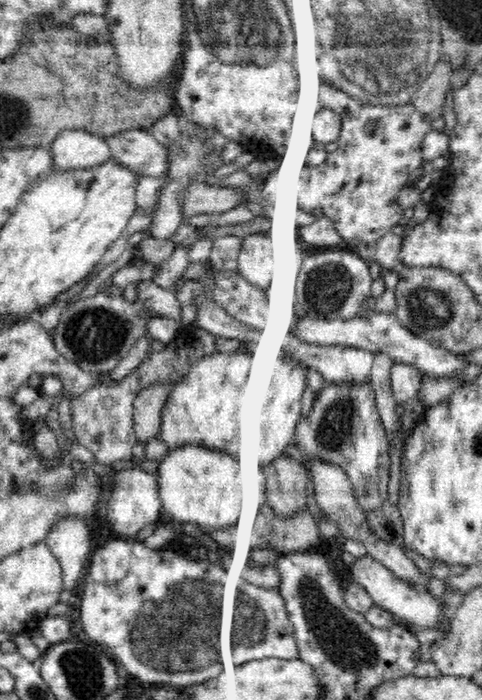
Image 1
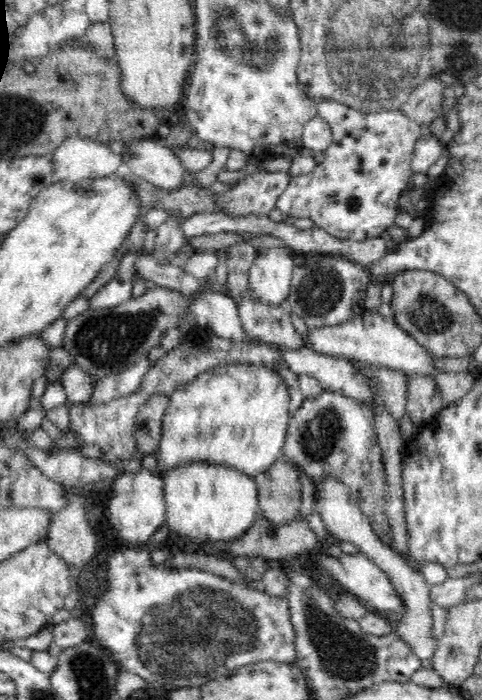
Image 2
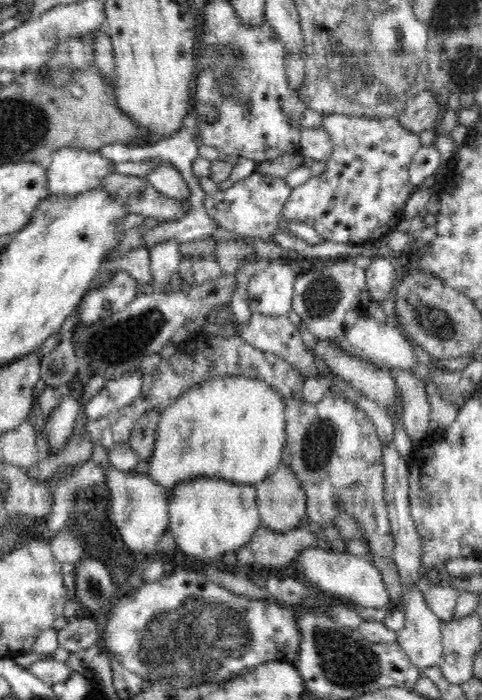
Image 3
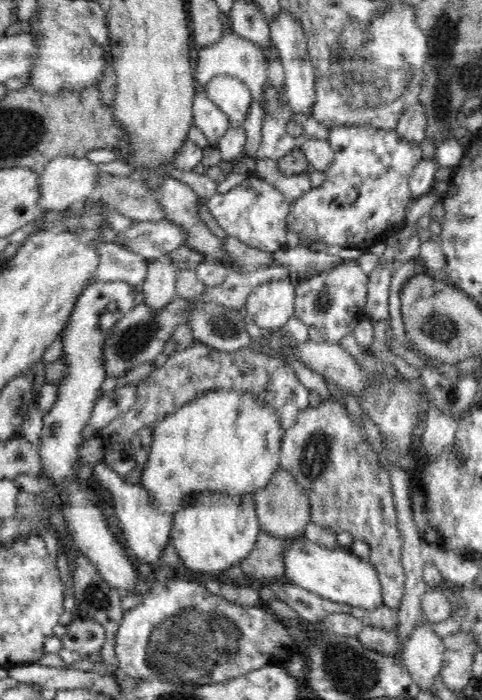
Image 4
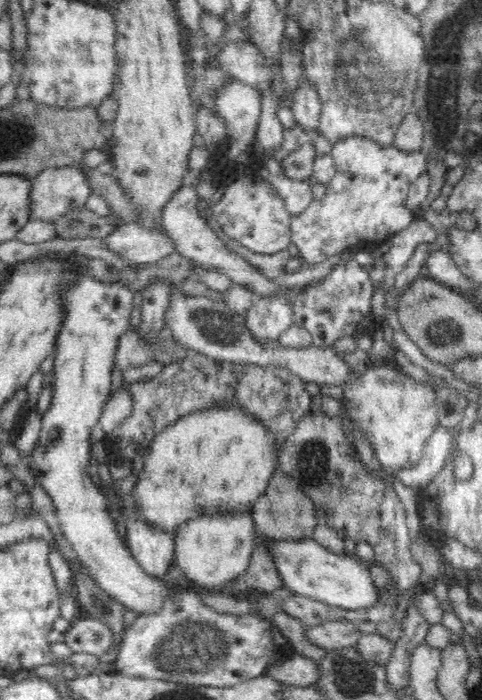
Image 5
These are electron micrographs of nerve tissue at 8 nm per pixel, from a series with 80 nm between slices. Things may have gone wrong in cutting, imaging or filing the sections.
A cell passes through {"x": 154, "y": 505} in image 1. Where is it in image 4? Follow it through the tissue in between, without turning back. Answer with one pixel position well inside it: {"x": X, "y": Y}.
{"x": 147, "y": 531}

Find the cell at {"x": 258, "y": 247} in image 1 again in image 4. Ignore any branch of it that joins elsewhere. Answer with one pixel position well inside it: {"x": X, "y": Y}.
{"x": 271, "y": 305}

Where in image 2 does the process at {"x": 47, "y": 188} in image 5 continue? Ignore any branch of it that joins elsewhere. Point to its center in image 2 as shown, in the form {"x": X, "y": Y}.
{"x": 79, "y": 159}

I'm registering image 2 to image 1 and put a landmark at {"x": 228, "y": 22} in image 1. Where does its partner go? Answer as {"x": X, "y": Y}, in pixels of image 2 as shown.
{"x": 235, "y": 23}

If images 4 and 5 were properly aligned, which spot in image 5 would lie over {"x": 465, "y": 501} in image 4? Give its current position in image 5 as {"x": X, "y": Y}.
{"x": 465, "y": 501}

